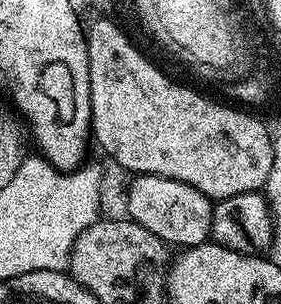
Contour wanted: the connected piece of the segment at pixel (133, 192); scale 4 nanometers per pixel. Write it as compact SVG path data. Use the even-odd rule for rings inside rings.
M139 174L132 181L125 194L129 221L143 224L147 232L155 232L159 240L173 248L188 248L210 241L213 202L207 195L191 188L191 184L183 184L167 176Z

